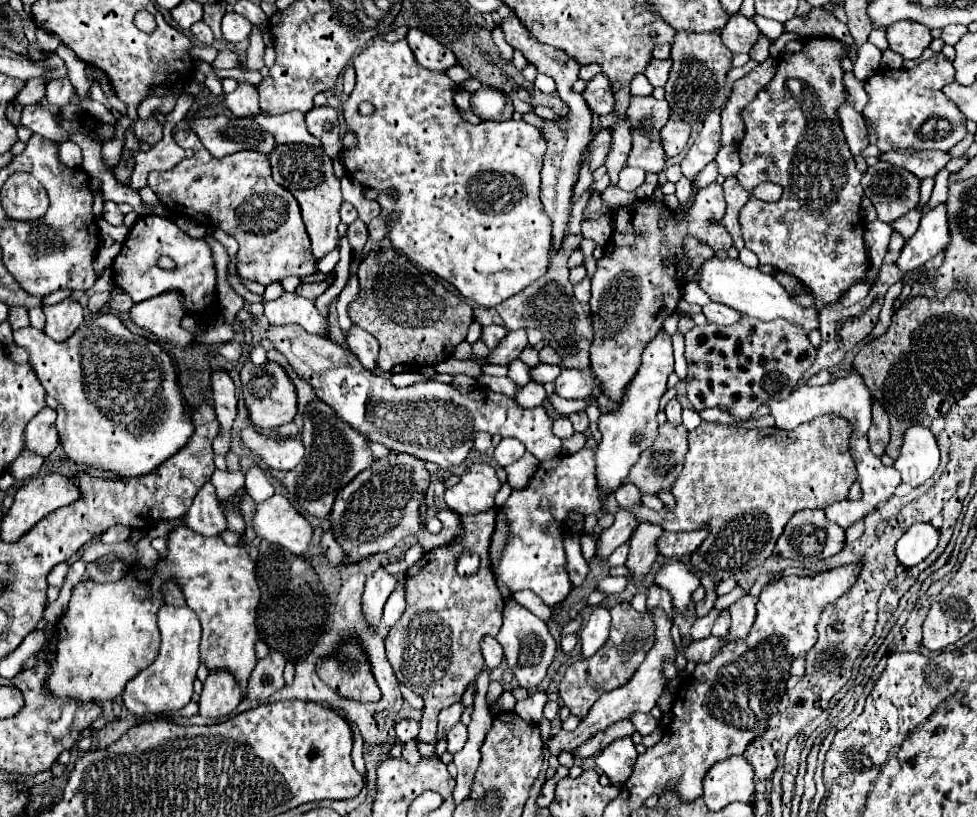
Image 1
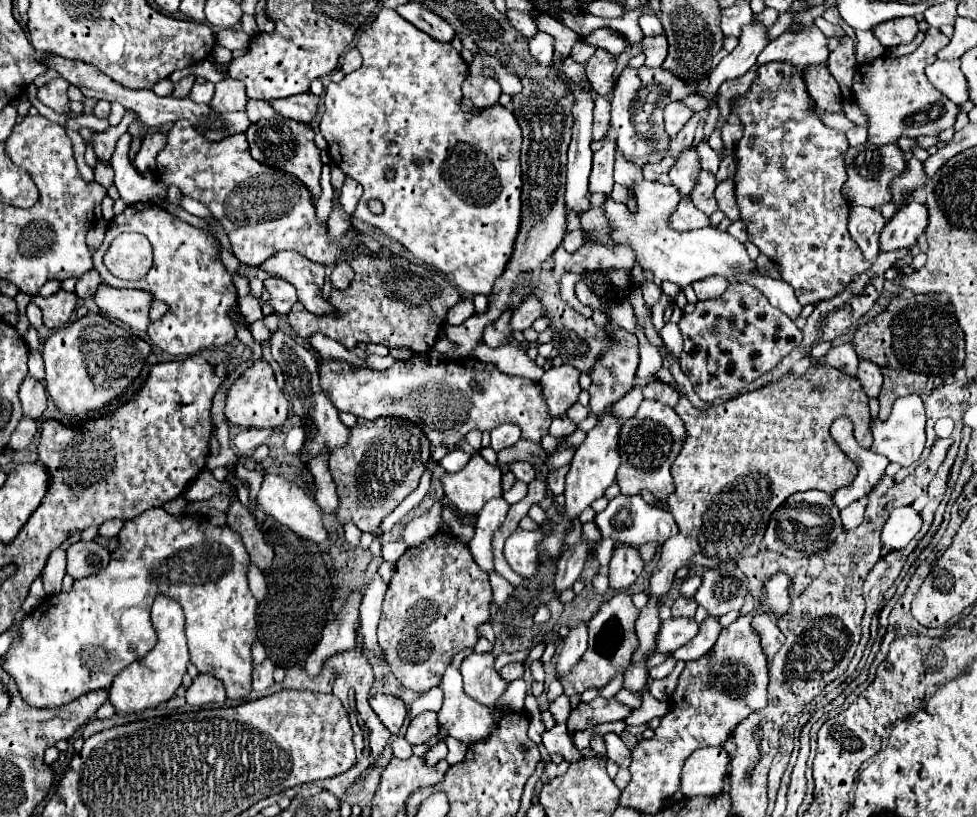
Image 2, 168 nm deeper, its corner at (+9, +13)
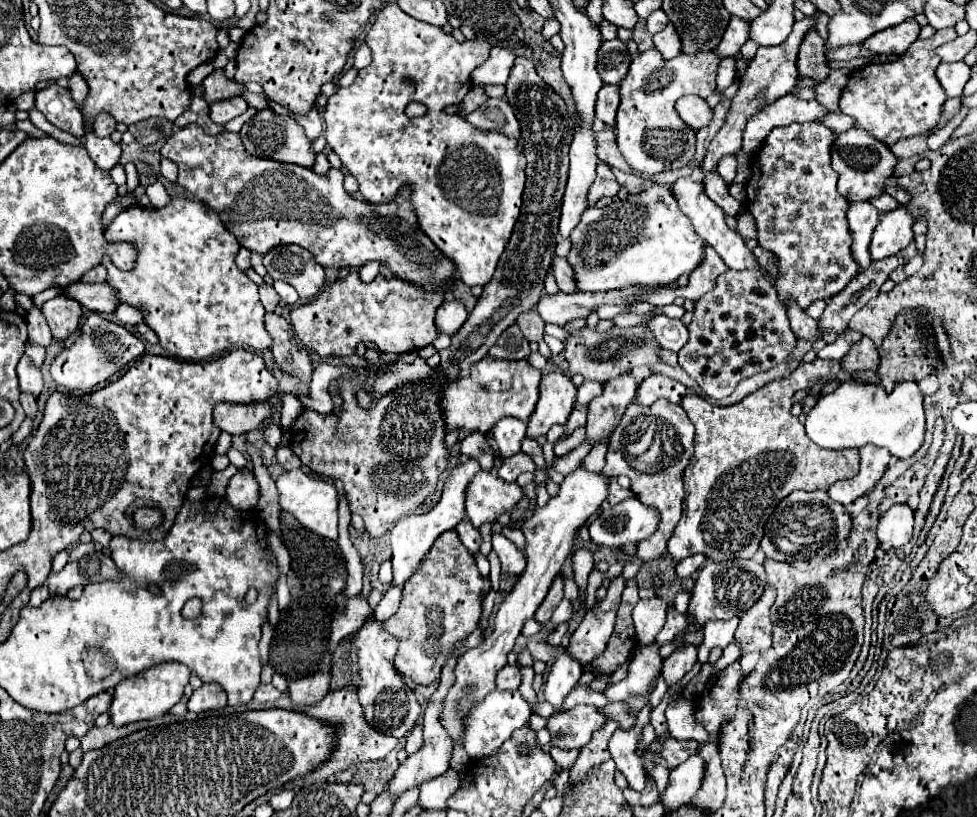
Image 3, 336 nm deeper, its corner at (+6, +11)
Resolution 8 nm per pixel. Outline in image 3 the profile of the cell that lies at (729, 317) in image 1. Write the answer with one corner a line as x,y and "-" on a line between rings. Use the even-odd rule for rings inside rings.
706,245
706,261
702,261
702,265
698,265
698,269
694,269
694,273
690,273
688,285
678,287
676,295
690,299
690,301
698,301
704,293
708,293
716,285
716,277
722,275
726,269
728,267
718,257
718,253
714,253
714,249
710,249
710,245

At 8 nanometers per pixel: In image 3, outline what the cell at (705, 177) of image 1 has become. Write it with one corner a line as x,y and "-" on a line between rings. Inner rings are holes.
726,57
718,65
718,77
716,77
716,89
724,91
736,77
736,57

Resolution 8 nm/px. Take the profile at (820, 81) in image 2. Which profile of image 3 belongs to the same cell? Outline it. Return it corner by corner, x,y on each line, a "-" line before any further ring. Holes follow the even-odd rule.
812,27
806,33
806,37
802,39
796,67
798,67
800,75
812,77
820,83
828,77
830,69
828,69
828,61
826,61
826,55
824,55
824,39
818,35
816,27

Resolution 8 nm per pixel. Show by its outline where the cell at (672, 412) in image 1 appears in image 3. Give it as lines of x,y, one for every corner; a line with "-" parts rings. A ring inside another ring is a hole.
650,375
638,385
636,401
640,405
652,405
656,399
668,399
670,403
680,403
686,395
686,387
666,375

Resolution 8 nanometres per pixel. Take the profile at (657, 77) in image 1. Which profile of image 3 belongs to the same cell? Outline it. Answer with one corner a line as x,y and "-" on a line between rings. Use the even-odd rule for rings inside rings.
668,23
664,31
660,31
660,33
654,35
654,47
664,55
664,59
676,57
680,53
680,49
682,49
680,45
682,43
678,41
678,33
676,33
676,29
674,29
672,23

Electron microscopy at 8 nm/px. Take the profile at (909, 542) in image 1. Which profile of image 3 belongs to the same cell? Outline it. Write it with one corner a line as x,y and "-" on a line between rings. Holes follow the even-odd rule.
892,505
886,513
882,513
876,535
880,541
880,549
888,551
894,547
902,547
910,541
914,527
914,513
908,505

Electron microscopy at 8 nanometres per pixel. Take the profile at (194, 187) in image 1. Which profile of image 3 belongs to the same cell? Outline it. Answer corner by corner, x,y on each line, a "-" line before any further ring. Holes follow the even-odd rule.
186,125
178,133
174,133
162,147
162,157
172,159
178,165
178,183
190,191
198,201
204,201
214,211
220,213
224,225
238,237
240,245
256,251
260,255
268,253
276,245
296,243
308,249
322,267
362,267
368,261
378,261
386,265
392,275
410,281
426,291
448,291
456,281
454,263
438,251
436,245
422,235
416,213
410,205
410,189
402,189
398,197
390,203
370,205
364,199
356,199
344,189
344,175
340,169
330,169
324,175
316,175
314,171
294,165
294,163
278,163
272,159
258,159
246,153
242,139
238,133
220,133
206,135
198,125

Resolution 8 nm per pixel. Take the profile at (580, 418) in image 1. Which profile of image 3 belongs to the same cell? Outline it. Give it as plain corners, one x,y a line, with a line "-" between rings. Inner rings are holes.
576,403
576,405
574,405
574,409
572,409
572,413
570,413
570,417
568,417
566,431
568,431
568,433
572,433
574,429
584,427
584,425
586,425
586,407
584,407
584,405
580,405
580,403

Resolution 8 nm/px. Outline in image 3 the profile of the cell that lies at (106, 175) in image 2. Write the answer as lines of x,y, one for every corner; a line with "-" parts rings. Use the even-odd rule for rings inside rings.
84,133
84,147
100,169
112,169
120,159
120,145
114,143
110,137

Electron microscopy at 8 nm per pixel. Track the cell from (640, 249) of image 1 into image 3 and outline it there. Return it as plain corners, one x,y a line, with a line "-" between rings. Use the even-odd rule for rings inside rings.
630,373
604,383
604,391
588,403
586,441
590,441
590,445
610,439
626,407
636,397
636,389
638,385

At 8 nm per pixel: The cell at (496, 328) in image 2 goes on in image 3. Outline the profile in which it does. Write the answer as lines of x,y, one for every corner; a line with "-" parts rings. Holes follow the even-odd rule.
510,325
496,341
496,345
488,351
494,359
526,359
530,355
528,341
522,337
518,325

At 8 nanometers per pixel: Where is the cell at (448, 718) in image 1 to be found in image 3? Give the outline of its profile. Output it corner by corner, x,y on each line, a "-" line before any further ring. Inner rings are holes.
414,727
412,729
412,733
406,737
406,751
408,751
408,755
412,755
412,753
416,753
418,749
422,747
422,727

